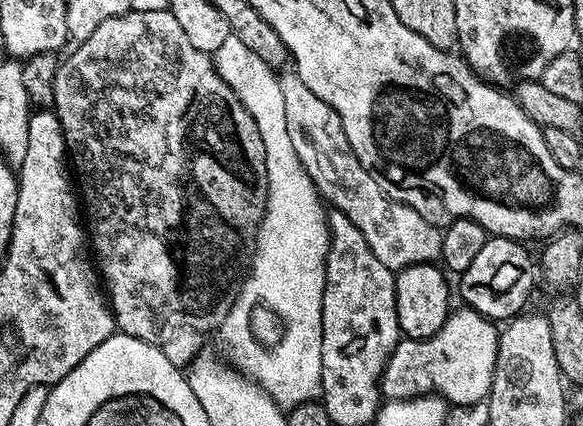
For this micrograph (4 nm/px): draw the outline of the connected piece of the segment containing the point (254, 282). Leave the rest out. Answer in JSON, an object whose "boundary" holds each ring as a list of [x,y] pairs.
{"boundary":[[[232,36],[223,40],[223,44],[219,44],[219,48],[211,57],[213,67],[231,88],[231,92],[239,96],[243,108],[251,112],[255,128],[259,128],[259,136],[263,136],[269,185],[265,217],[259,222],[262,231],[258,238],[256,235],[255,245],[251,250],[251,265],[245,282],[241,285],[239,296],[219,327],[221,342],[229,353],[228,361],[242,374],[252,378],[258,386],[262,386],[268,392],[278,392],[277,390],[282,389],[282,403],[289,404],[294,400],[311,402],[321,393],[321,309],[325,291],[325,265],[329,255],[327,210],[295,152],[295,144],[291,144],[291,135],[287,132],[287,108],[283,105],[283,88],[278,71],[259,60],[259,56],[251,52],[251,48],[243,45],[243,40]]]}

